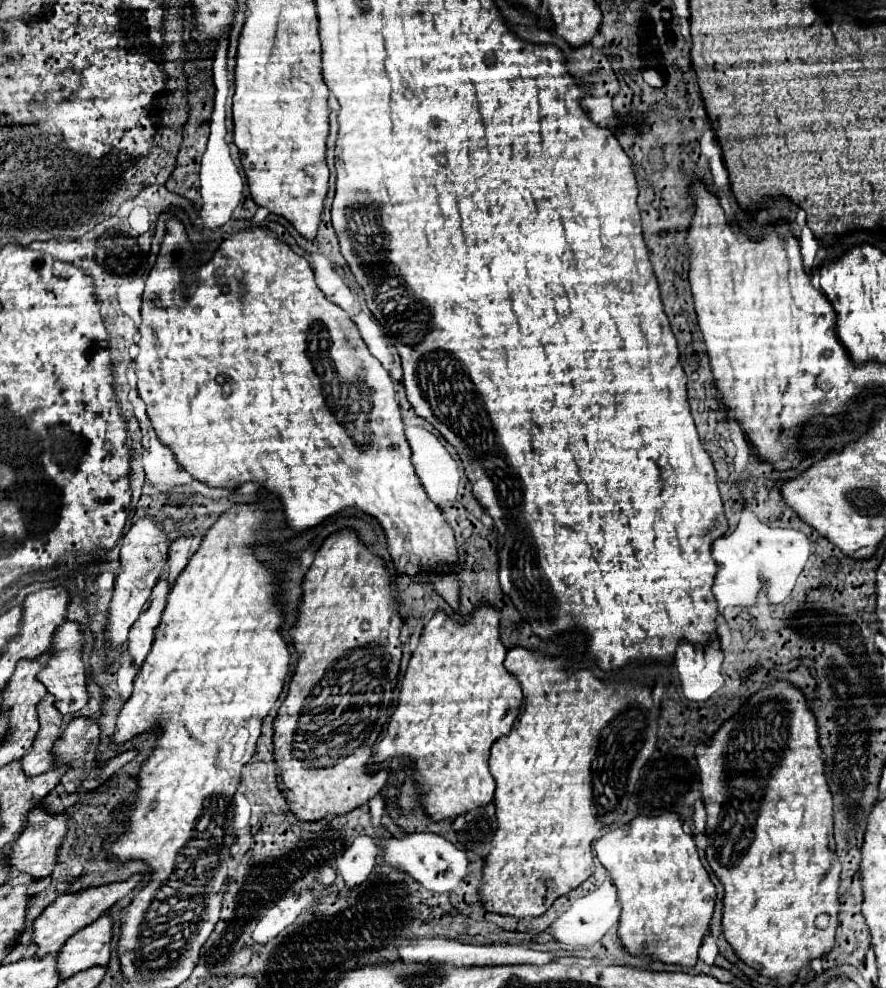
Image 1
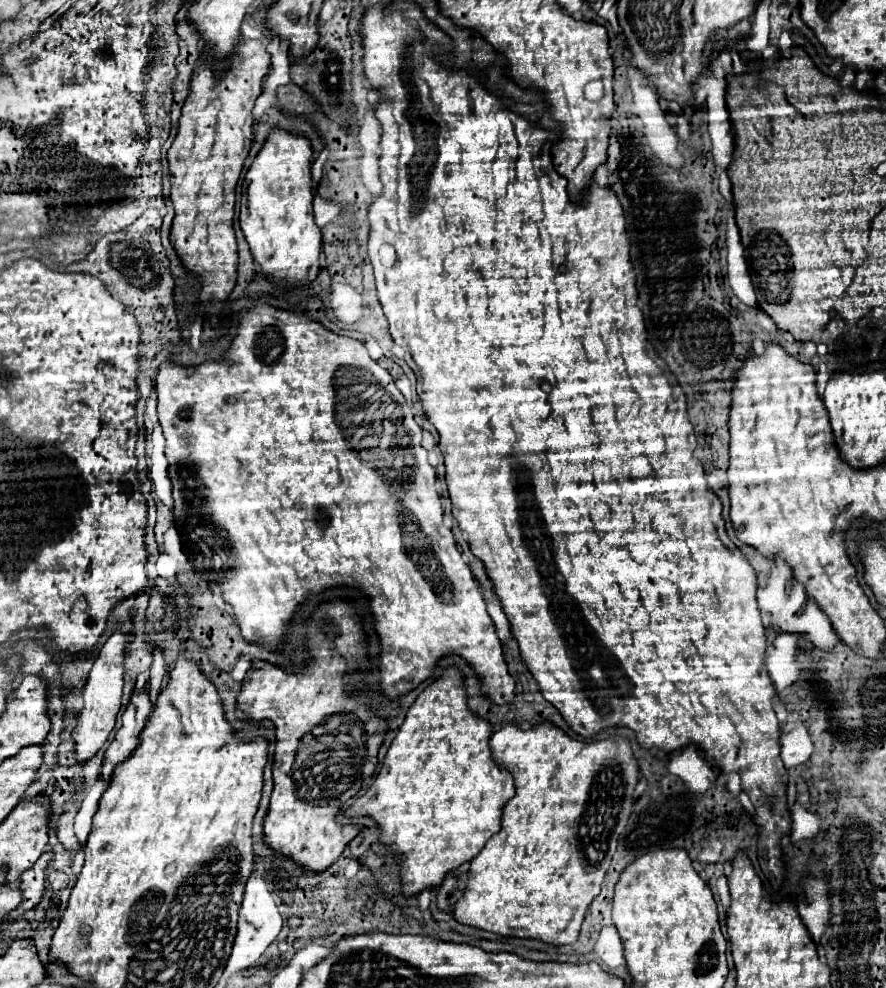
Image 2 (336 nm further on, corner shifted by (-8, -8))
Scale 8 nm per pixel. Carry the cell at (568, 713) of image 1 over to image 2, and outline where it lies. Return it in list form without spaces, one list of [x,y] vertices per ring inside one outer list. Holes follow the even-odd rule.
[[[512,722],[512,724],[506,724],[500,730],[496,730],[492,734],[490,744],[492,744],[492,754],[496,756],[496,762],[504,764],[512,772],[514,782],[516,782],[516,796],[510,798],[506,802],[506,806],[504,806],[504,812],[502,812],[502,830],[496,836],[492,836],[486,842],[486,846],[482,848],[482,852],[470,862],[468,888],[466,888],[464,896],[454,906],[454,918],[460,924],[470,924],[470,926],[476,926],[476,928],[500,934],[500,936],[538,938],[538,940],[542,940],[546,944],[556,944],[556,946],[558,944],[572,944],[576,940],[576,936],[578,936],[578,930],[580,930],[580,924],[584,920],[588,904],[600,892],[600,884],[602,884],[604,874],[606,874],[606,870],[610,866],[610,860],[612,860],[612,856],[616,852],[618,838],[624,832],[626,822],[628,822],[630,812],[632,812],[632,806],[634,806],[634,788],[636,788],[638,776],[640,776],[640,768],[638,768],[638,762],[634,758],[630,740],[624,738],[624,736],[614,736],[614,738],[596,740],[592,744],[584,744],[584,742],[578,742],[578,740],[570,738],[564,730],[560,730],[552,722],[542,722],[538,726],[532,726],[530,730],[522,730],[520,726],[516,726]]]

